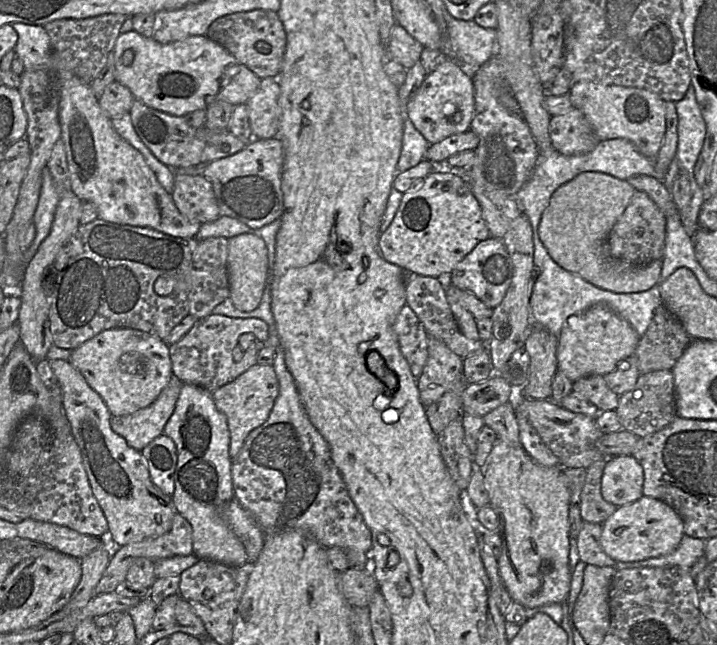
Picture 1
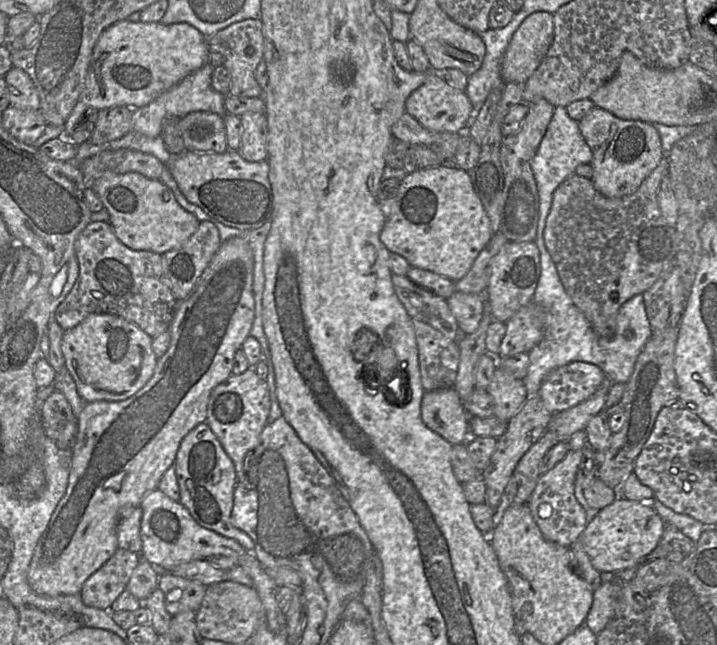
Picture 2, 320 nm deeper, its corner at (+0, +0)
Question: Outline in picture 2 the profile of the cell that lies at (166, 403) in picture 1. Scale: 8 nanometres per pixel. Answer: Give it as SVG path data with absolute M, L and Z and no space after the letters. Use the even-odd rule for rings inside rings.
M248 232L232 237L222 242L210 264L200 277L193 292L183 301L179 301L174 312L173 320L169 327L171 335L170 345L164 355L158 358L154 373L150 380L134 395L122 401L94 401L84 403L84 407L78 417L78 432L76 442L72 447L72 461L68 477L68 485L65 495L57 505L50 521L39 538L28 570L28 583L38 594L48 596L71 595L80 593L85 581L101 568L118 549L117 525L120 519L120 511L125 507L137 507L142 499L151 491L158 489L158 484L166 470L175 464L177 451L183 438L197 425L206 422L207 408L213 389L227 380L233 373L235 354L242 349L245 339L250 336L250 331L255 317L255 300L253 295L253 270L254 257L252 248L246 238Z

